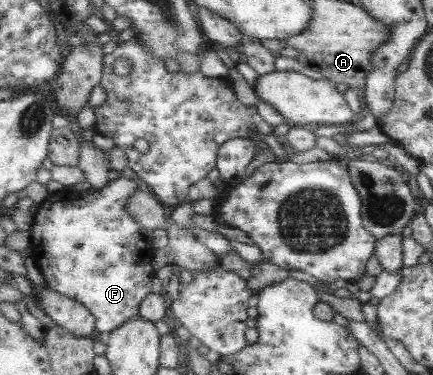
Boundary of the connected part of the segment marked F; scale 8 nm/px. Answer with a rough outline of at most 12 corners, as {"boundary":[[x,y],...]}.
{"boundary":[[137,182],[57,191],[31,255],[108,335],[153,293]]}

